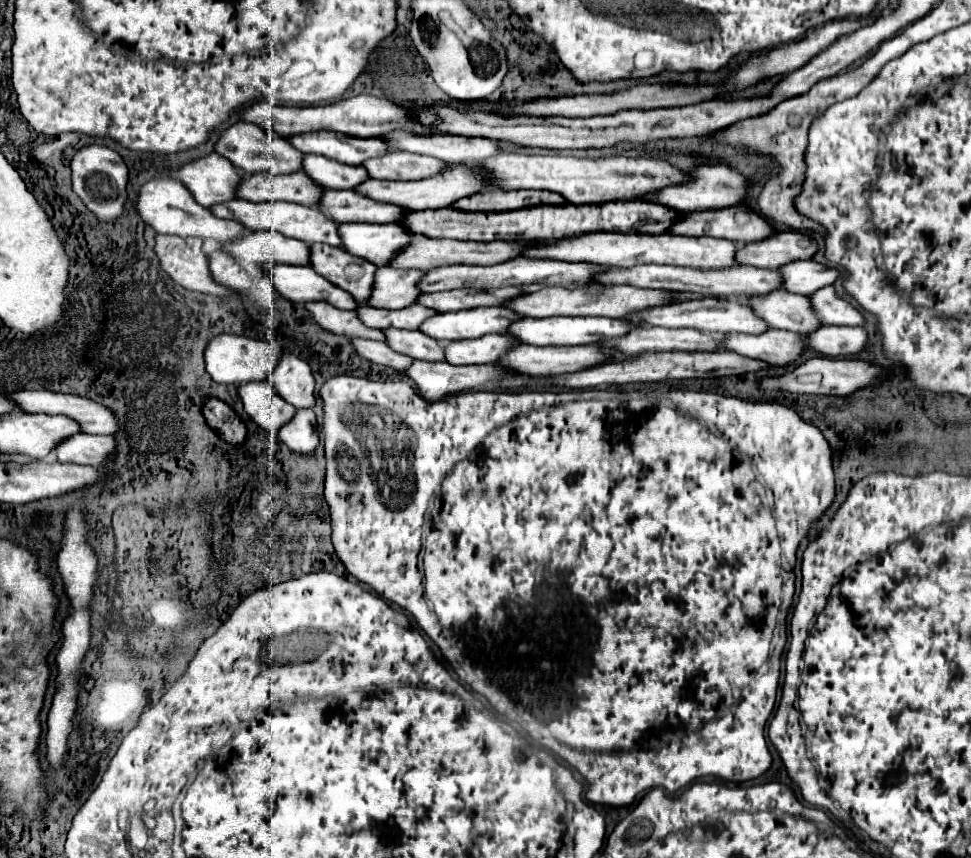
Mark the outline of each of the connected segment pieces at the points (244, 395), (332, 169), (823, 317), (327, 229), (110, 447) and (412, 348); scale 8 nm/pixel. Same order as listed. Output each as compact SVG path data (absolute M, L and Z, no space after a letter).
M270 379L258 383L244 383L238 387L238 395L244 403L244 411L266 431L278 433L294 415L294 407L286 403Z
M306 155L302 171L324 189L352 189L368 179L368 173L362 167L338 163L324 155Z
M832 285L814 291L808 299L822 325L864 325L864 317L848 301L836 297Z
M232 199L230 203L216 203L210 207L210 211L220 217L220 219L232 219L242 223L248 231L260 231L260 229L270 229L276 233L282 233L292 239L300 239L304 243L328 243L334 247L340 247L340 237L338 237L338 225L322 215L316 207L306 207L298 203L288 203L288 201L268 201L268 203L252 203L252 201L242 201L242 199Z
M70 435L70 439L62 439L58 447L54 447L56 459L62 463L76 465L100 465L114 451L114 439L106 435Z
M388 327L388 329L382 329L382 333L386 337L386 345L402 355L408 355L412 359L424 359L424 361L444 359L442 345L420 331Z

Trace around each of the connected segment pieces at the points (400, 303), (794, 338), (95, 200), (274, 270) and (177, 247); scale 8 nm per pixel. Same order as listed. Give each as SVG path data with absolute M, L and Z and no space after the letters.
M378 267L374 273L374 285L372 285L372 293L368 299L370 307L378 307L378 309L400 309L400 307L408 307L412 303L416 303L418 297L418 289L416 283L420 281L422 271L418 269L390 269L390 267Z
M768 329L762 335L730 333L720 339L720 347L770 365L788 365L806 351L802 347L802 339L798 339L798 333L780 329Z
M86 145L76 151L76 155L70 161L72 169L72 187L74 193L84 201L84 205L102 221L116 219L122 213L122 207L126 203L126 165L122 157L104 147L104 145Z
M272 265L264 267L274 279L276 291L290 303L326 301L338 309L356 309L352 295L334 287L328 279L306 265Z
M156 235L154 247L162 271L166 271L178 285L188 291L200 291L210 295L230 295L232 291L218 285L210 277L208 257L202 251L202 239Z

